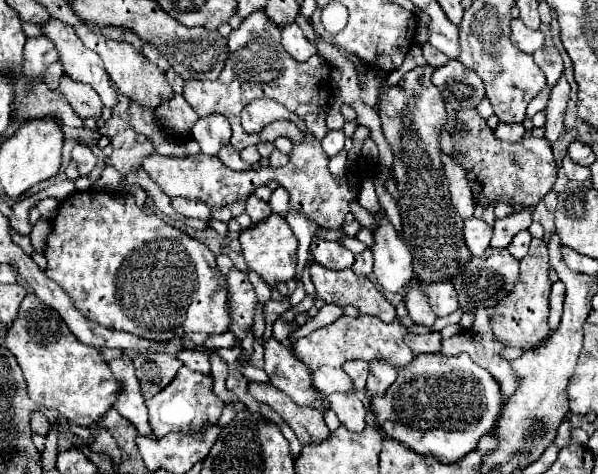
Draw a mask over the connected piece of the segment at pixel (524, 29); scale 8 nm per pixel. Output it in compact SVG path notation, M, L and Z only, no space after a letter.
M521 19L511 21L511 43L519 47L523 53L533 53L543 47L543 33L533 31L527 25L523 25Z

